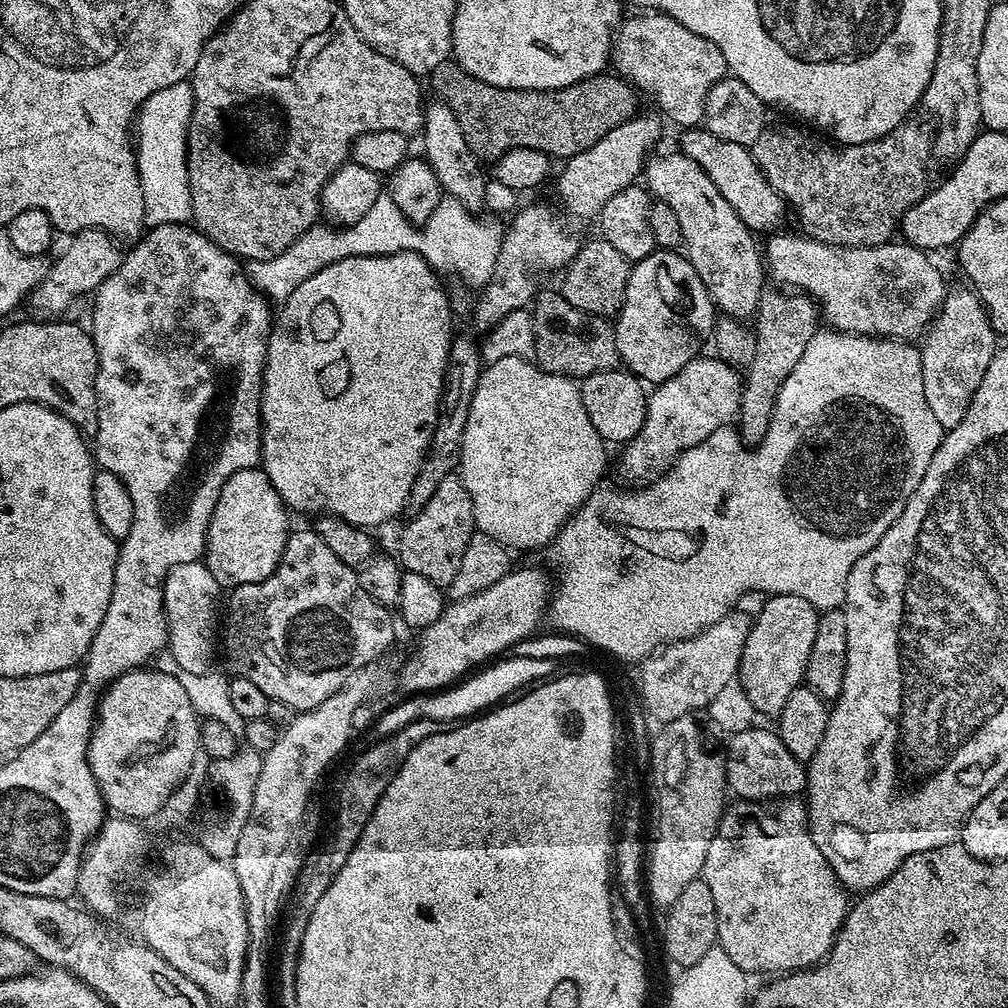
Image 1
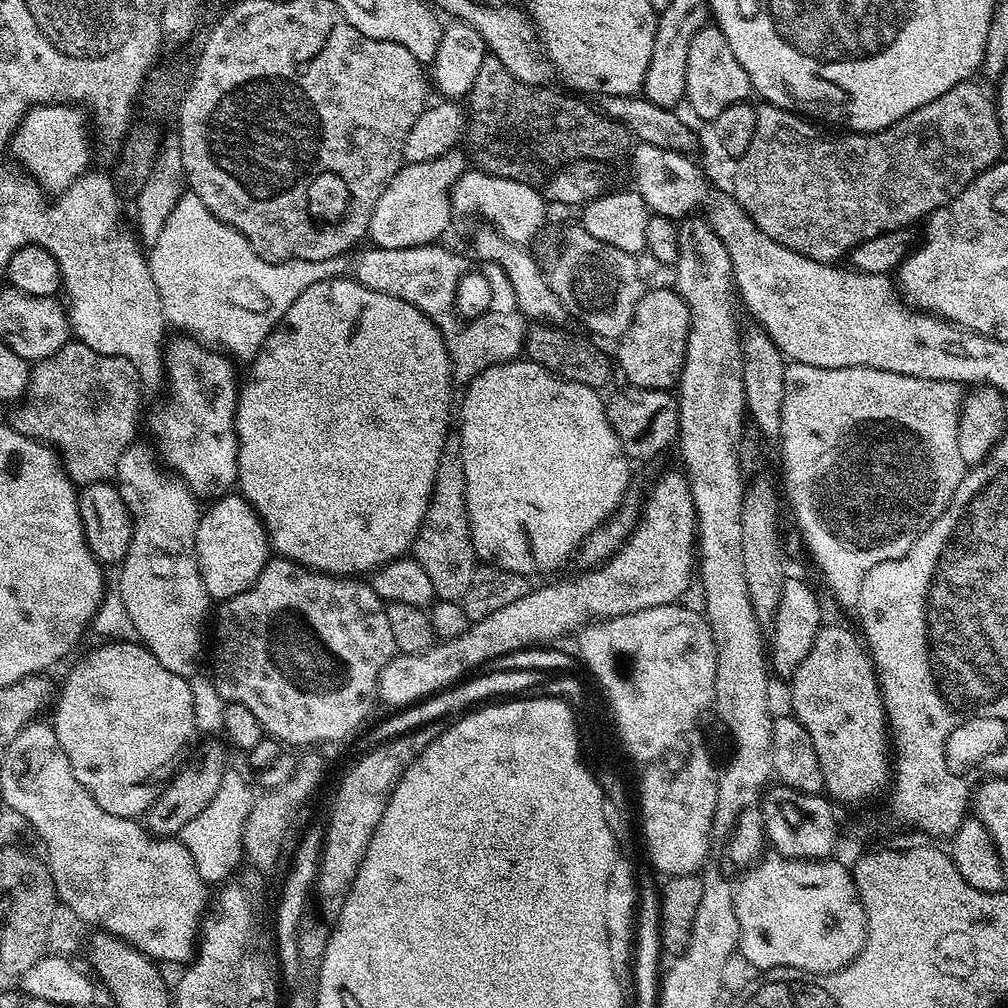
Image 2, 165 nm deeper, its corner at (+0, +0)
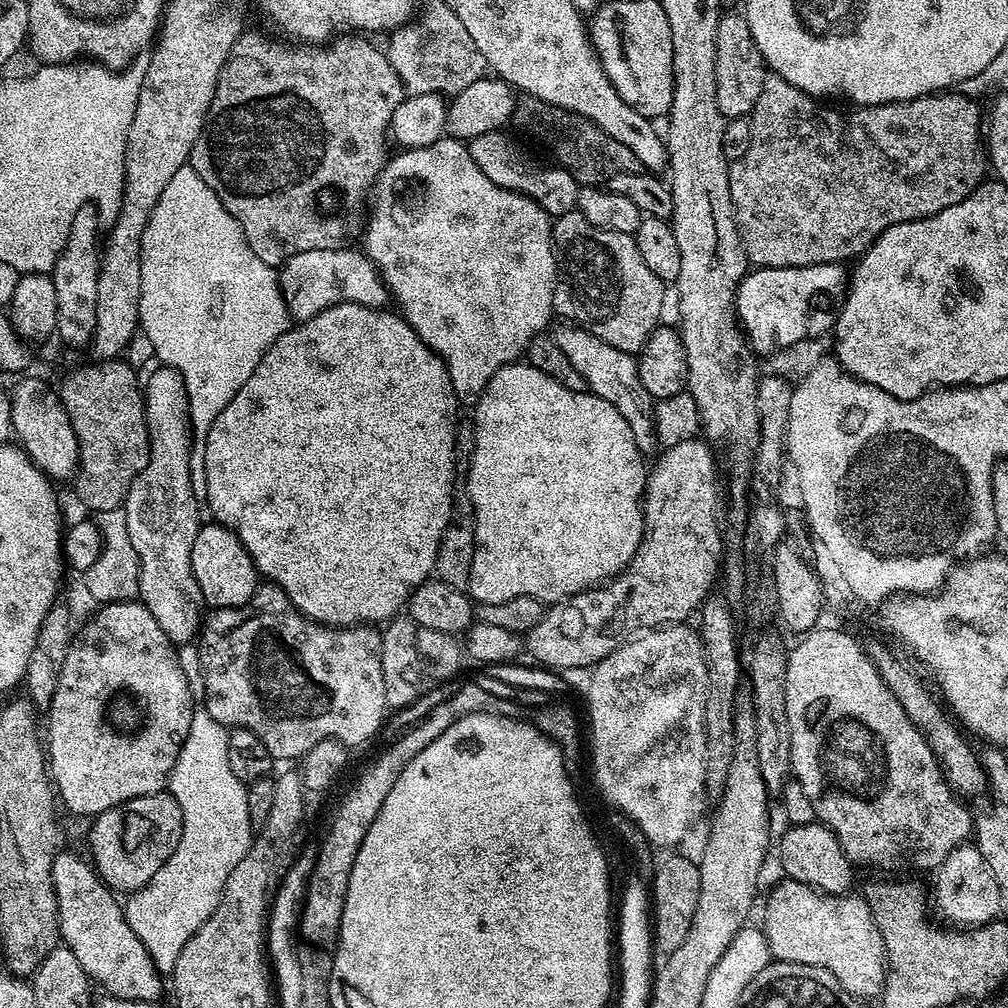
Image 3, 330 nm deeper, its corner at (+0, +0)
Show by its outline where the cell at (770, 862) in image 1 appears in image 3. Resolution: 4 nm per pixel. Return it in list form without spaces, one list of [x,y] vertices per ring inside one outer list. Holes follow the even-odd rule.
[[[784,878],[771,889],[768,905],[764,908],[762,931],[768,940],[768,949],[777,961],[785,964],[809,964],[824,968],[840,985],[857,998],[879,997],[884,990],[886,975],[886,953],[884,939],[872,917],[868,901],[863,895],[841,894],[832,896],[829,892],[820,892],[797,880]]]

